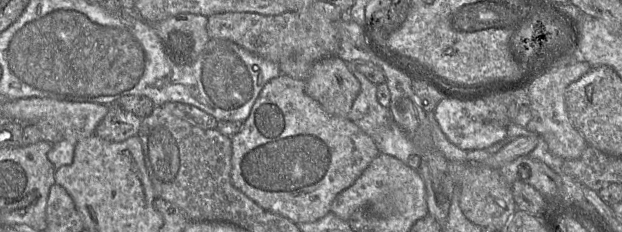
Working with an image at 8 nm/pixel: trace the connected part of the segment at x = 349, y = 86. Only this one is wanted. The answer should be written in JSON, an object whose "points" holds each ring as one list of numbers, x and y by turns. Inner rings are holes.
{"points":[[336,55,315,62,305,83,306,94,316,100,328,114,346,118,361,89,360,82,352,73,348,63]]}

